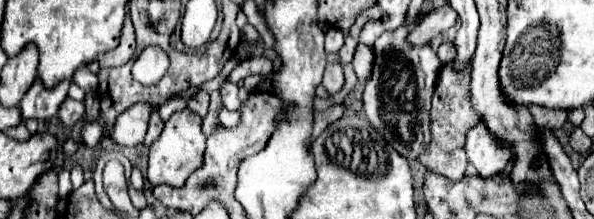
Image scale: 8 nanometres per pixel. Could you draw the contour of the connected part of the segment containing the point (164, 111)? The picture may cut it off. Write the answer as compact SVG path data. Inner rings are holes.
M197 93L193 94L187 100L182 99L177 96L173 96L169 101L159 107L158 112L163 121L167 121L170 116L176 112L185 109L188 105L188 102L196 96Z

